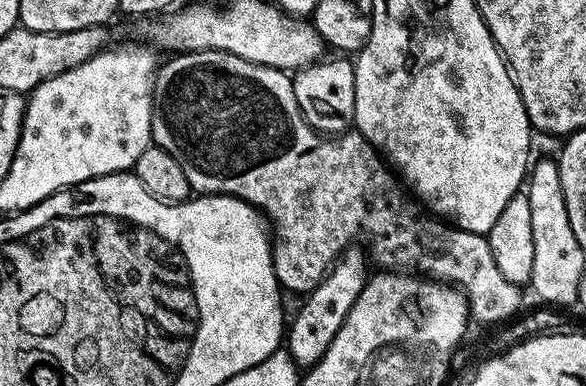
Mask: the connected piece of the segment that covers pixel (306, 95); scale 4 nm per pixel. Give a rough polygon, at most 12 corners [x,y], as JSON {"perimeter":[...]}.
{"perimeter":[[323,57],[294,72],[305,121],[324,136],[355,121],[355,65]]}

